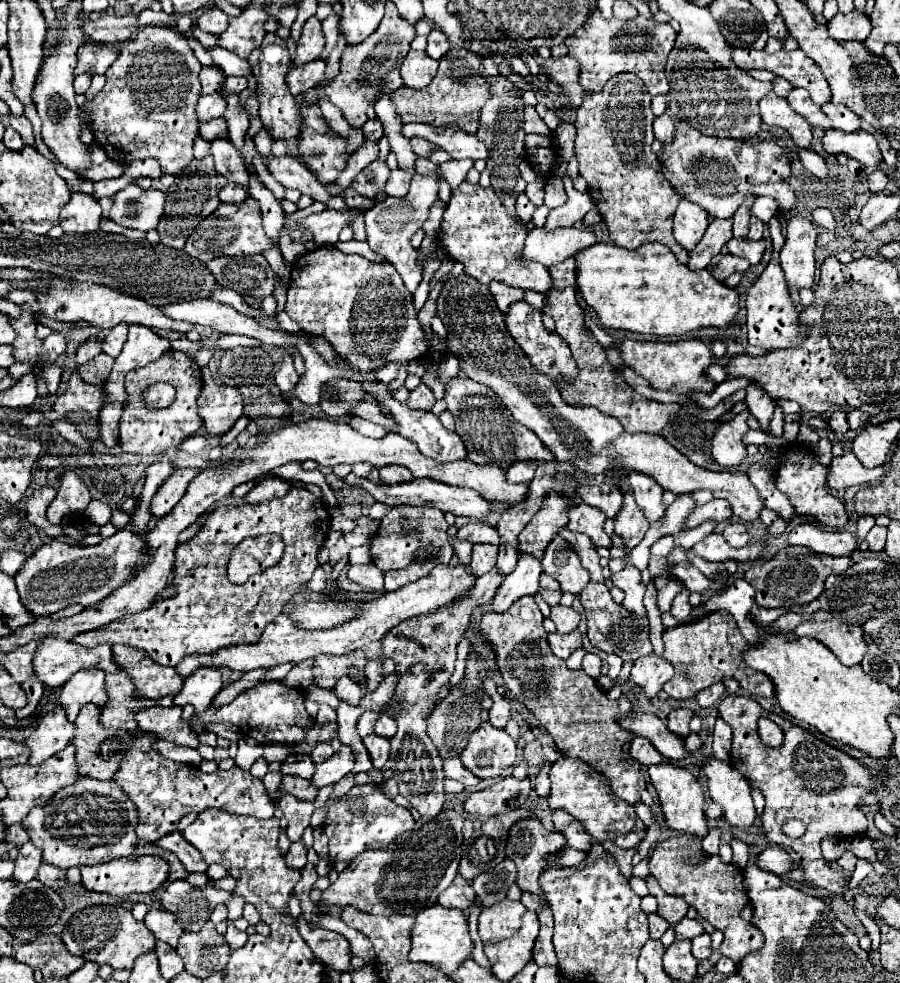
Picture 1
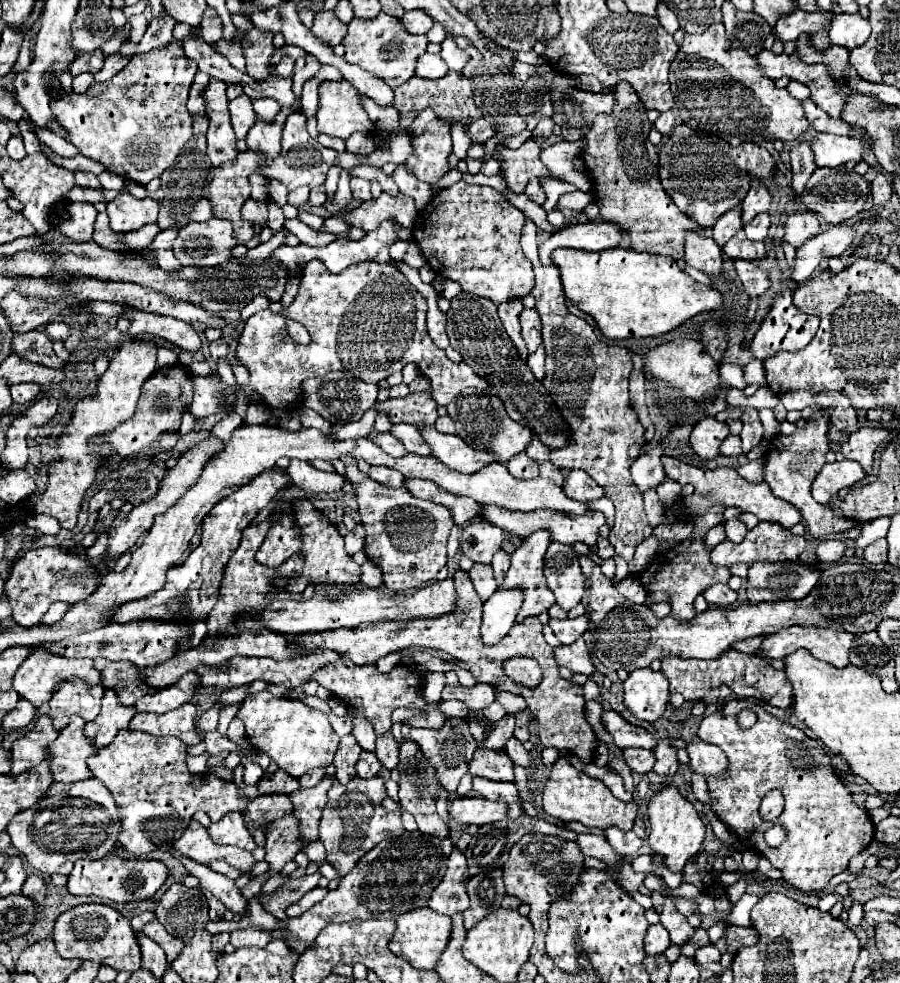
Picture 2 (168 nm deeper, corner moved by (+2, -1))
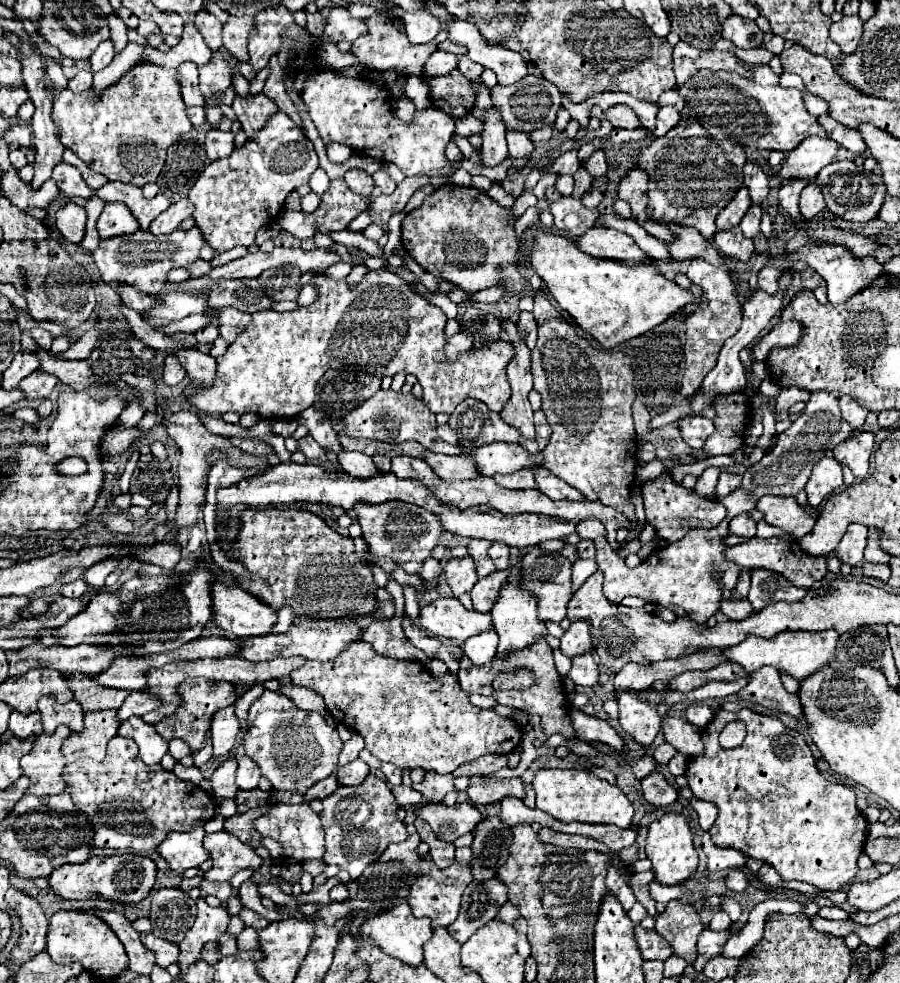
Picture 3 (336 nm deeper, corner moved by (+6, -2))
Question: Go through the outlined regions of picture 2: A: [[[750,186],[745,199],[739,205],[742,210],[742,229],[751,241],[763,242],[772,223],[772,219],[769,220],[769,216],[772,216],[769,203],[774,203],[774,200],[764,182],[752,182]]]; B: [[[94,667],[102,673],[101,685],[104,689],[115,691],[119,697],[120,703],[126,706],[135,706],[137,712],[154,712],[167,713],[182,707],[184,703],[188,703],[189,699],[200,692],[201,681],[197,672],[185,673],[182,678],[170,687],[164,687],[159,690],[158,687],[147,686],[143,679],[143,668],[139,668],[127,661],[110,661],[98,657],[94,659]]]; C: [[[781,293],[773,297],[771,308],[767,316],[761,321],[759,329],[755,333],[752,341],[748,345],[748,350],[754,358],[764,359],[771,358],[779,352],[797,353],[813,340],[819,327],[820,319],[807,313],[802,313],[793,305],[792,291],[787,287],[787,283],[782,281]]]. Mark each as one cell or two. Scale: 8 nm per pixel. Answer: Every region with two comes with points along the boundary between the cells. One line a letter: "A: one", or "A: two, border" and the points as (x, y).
A: two, border (770, 213), (767, 211), (761, 212), (743, 226)
B: two, border (160, 690), (153, 694), (146, 694), (134, 705)
C: one

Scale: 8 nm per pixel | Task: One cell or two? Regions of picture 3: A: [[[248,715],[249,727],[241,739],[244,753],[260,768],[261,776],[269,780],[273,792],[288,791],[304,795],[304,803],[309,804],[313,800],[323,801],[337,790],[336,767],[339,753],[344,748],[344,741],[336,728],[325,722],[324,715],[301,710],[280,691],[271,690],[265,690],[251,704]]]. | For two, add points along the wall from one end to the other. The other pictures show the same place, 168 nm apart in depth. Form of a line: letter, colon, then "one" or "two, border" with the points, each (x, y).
A: two, border (335, 773), (320, 779), (303, 794)

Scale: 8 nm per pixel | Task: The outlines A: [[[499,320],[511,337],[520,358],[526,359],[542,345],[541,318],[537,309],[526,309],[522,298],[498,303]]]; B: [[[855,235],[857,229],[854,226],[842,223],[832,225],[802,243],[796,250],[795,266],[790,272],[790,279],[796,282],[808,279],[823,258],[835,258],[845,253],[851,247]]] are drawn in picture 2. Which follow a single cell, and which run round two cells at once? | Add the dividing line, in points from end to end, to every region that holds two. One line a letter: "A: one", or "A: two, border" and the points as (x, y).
A: two, border (523, 307), (518, 315), (518, 320), (520, 335), (528, 354)
B: one

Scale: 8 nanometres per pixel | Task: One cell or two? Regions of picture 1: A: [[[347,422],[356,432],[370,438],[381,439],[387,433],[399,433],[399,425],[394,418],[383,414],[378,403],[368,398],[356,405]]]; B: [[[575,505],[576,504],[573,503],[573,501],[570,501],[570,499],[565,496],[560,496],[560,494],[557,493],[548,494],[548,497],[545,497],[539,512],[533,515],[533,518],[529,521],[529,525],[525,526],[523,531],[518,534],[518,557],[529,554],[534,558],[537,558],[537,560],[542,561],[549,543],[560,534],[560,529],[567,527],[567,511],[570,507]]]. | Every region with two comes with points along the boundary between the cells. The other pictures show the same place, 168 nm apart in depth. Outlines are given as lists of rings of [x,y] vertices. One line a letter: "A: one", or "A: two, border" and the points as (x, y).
A: two, border (351, 416), (369, 419), (379, 424), (387, 432)
B: one

